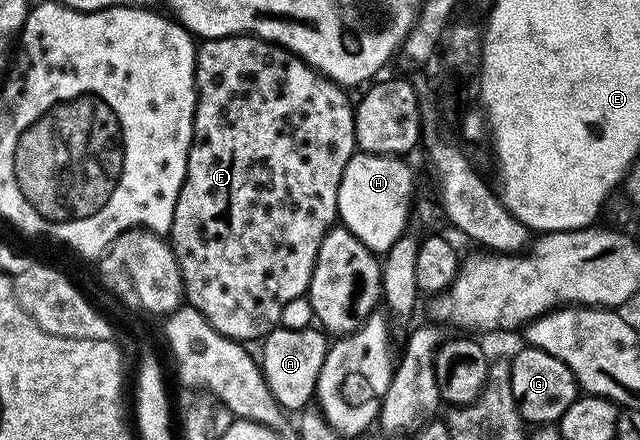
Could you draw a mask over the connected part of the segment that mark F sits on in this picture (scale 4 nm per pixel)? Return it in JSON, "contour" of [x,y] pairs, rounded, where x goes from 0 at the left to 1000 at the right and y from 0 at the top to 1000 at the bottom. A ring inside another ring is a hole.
{"contour":[[[347,82],[338,91],[317,91],[305,120],[305,275],[302,314],[292,361],[292,384],[286,420],[270,477],[270,505],[264,530],[264,552],[277,595],[283,605],[286,668],[291,689],[305,700],[339,750],[358,773],[388,777],[409,775],[425,750],[438,743],[439,705],[458,677],[478,666],[489,632],[489,605],[495,595],[495,568],[514,520],[525,516],[527,432],[533,423],[533,395],[545,359],[558,343],[555,323],[555,248],[552,227],[528,191],[503,173],[494,155],[484,155],[467,127],[459,127],[450,109],[441,109],[400,82]]]}

